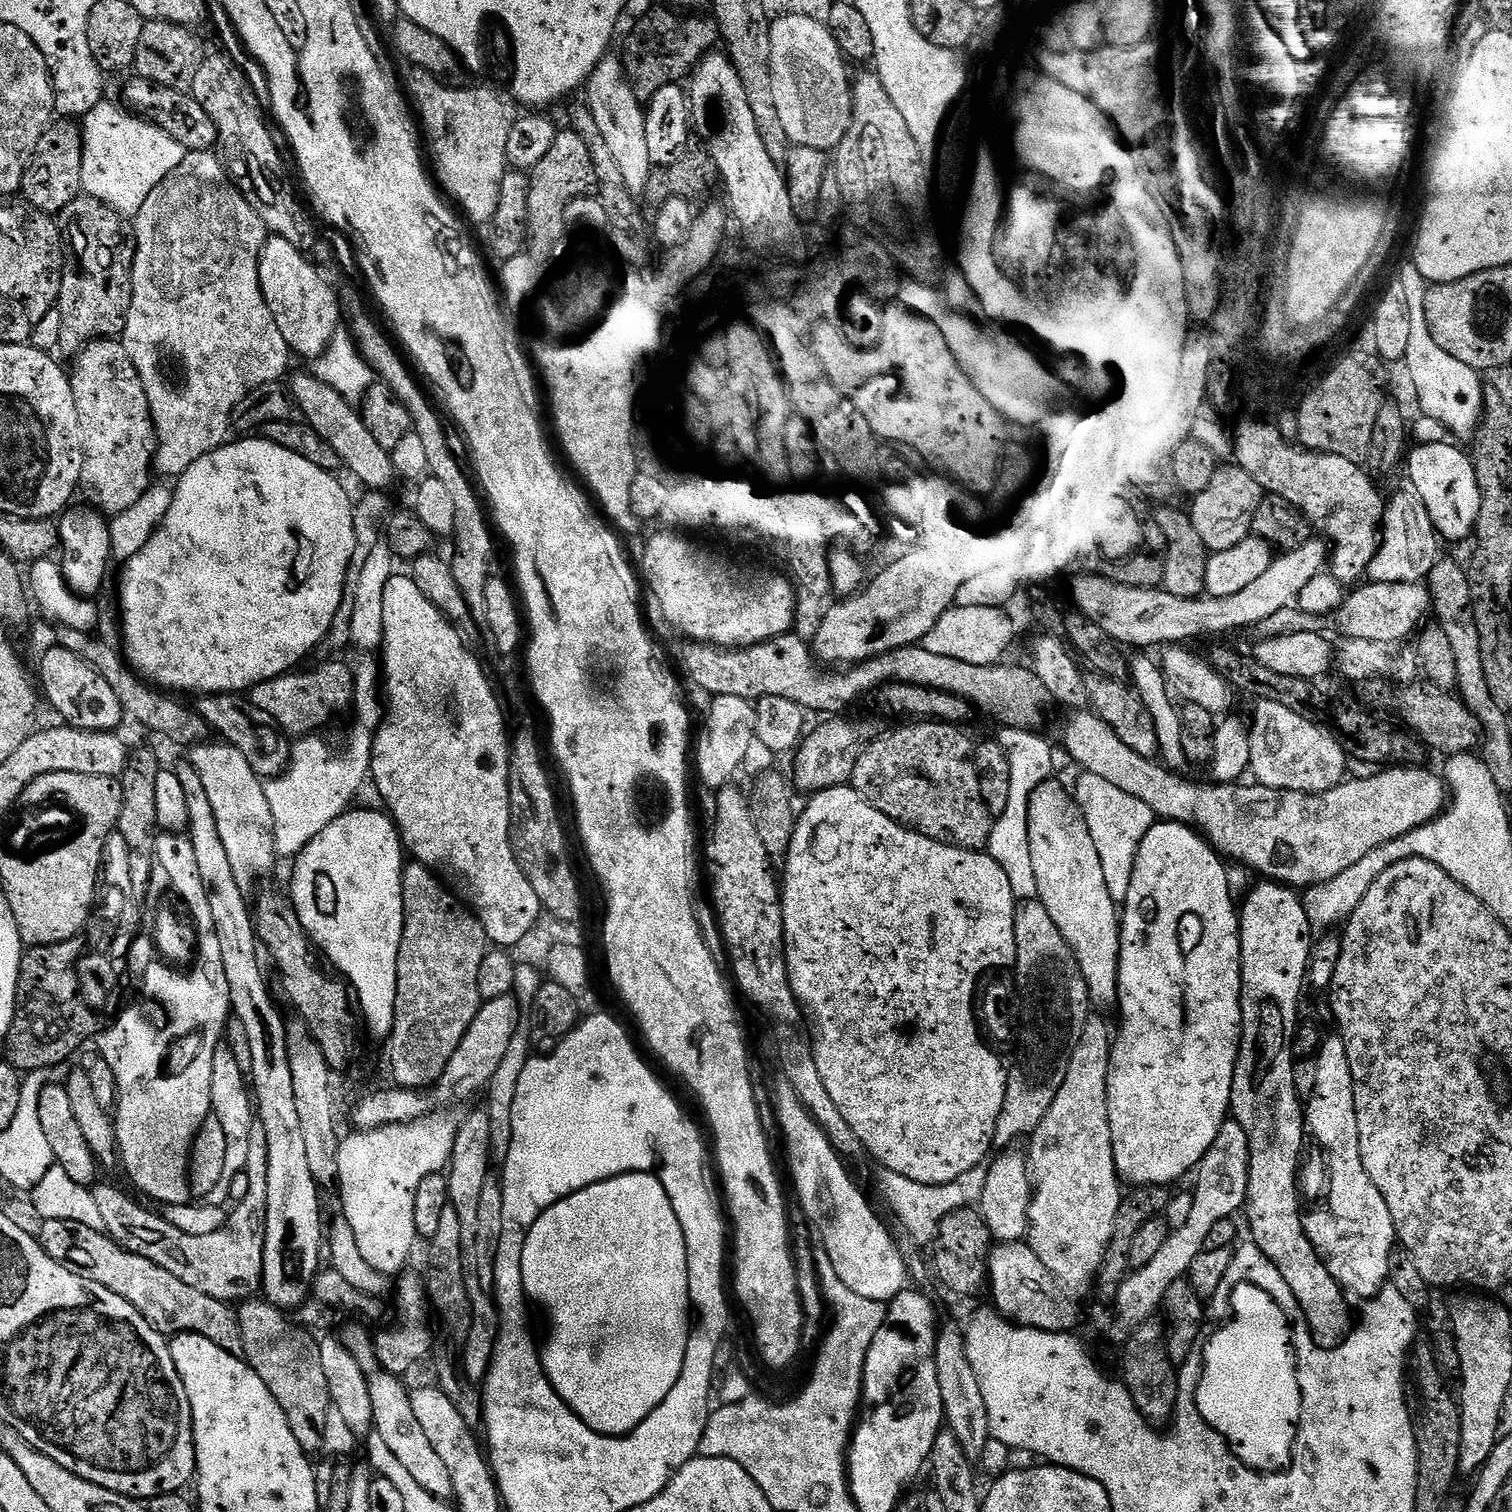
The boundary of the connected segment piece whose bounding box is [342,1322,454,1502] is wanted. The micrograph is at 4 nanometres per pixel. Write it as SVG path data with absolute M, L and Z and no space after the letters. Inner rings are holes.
M355 1323L345 1326L342 1339L350 1354L358 1358L358 1366L362 1366L368 1379L370 1403L374 1405L375 1433L382 1438L382 1442L386 1442L386 1446L390 1446L390 1450L398 1457L398 1462L402 1462L403 1468L418 1481L418 1486L422 1486L422 1490L434 1494L439 1500L451 1501L454 1497L454 1482L450 1480L450 1470L446 1462L438 1458L438 1450L434 1450L430 1438L426 1438L426 1434L422 1431L422 1425L414 1415L409 1389L404 1389L405 1381L380 1367L373 1333L368 1333L363 1323Z

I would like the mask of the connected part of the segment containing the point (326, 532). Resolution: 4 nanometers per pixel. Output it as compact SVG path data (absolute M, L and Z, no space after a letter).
M257 438L257 440L236 440L225 442L220 447L214 449L210 454L206 454L202 458L198 458L198 462L194 462L194 466L190 466L175 481L174 491L172 493L172 501L170 502L170 510L166 510L166 518L159 526L156 527L155 534L136 554L134 554L123 565L124 577L120 580L120 604L124 607L124 644L128 647L126 651L126 660L133 672L137 676L143 678L147 683L155 686L160 690L167 690L172 694L180 694L176 692L196 692L195 694L219 694L221 692L230 692L233 694L247 693L256 684L261 684L267 680L273 680L279 676L285 675L300 664L319 644L323 645L328 637L328 632L332 628L334 618L340 609L340 603L346 598L344 592L344 579L350 573L350 563L352 561L352 551L356 549L356 535L354 534L354 518L352 510L353 501L348 501L348 492L335 479L333 473L322 470L318 466L314 466L314 462L306 462L306 458L298 458L298 454L290 454L290 450L282 450L282 446L274 446L274 442Z

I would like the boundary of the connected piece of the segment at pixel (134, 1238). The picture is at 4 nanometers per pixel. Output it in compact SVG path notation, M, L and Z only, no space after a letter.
M253 1134L248 1141L250 1154L246 1176L252 1181L240 1205L230 1212L230 1226L219 1228L214 1234L182 1234L182 1230L164 1219L159 1211L151 1212L138 1201L131 1200L122 1189L100 1182L91 1191L105 1222L104 1232L130 1254L150 1258L150 1262L162 1266L162 1270L170 1270L174 1278L182 1278L186 1286L194 1286L194 1290L202 1290L202 1294L210 1294L210 1298L229 1302L253 1299L261 1291L264 1282L268 1151L264 1135Z

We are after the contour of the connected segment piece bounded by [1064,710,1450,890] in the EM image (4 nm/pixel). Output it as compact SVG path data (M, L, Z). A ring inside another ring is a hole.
M1076 710L1069 716L1072 717L1064 724L1064 748L1068 751L1069 758L1080 767L1080 770L1094 774L1098 778L1103 778L1105 782L1111 782L1113 786L1118 786L1118 790L1130 794L1130 798L1138 798L1138 802L1146 802L1146 806L1150 806L1152 813L1161 821L1173 824L1187 824L1188 827L1195 828L1220 853L1221 857L1227 858L1229 861L1231 861L1230 859L1237 860L1238 863L1245 864L1246 867L1253 868L1256 872L1261 872L1264 875L1261 877L1265 881L1282 884L1293 890L1315 888L1318 884L1325 884L1330 878L1338 878L1338 874L1342 874L1342 870L1350 870L1350 866L1354 866L1354 862L1366 858L1366 854L1370 854L1370 850L1378 850L1378 846L1394 842L1396 838L1402 838L1406 834L1410 834L1414 830L1426 826L1430 821L1435 820L1437 816L1445 811L1446 805L1450 800L1450 792L1446 787L1445 781L1437 773L1436 777L1432 772L1423 772L1425 769L1420 766L1392 766L1387 770L1377 771L1380 772L1377 776L1364 776L1361 780L1348 778L1337 785L1336 788L1316 795L1264 788L1263 785L1257 782L1249 782L1250 784L1244 784L1245 782L1194 784L1190 780L1183 780L1180 774L1177 774L1163 763L1142 758L1142 754L1134 754L1134 750L1130 750L1130 746L1126 746L1126 742L1122 742L1122 738L1118 738L1118 734L1114 734L1114 730L1110 730L1110 726L1106 726L1106 722L1102 722L1095 712L1091 710Z

